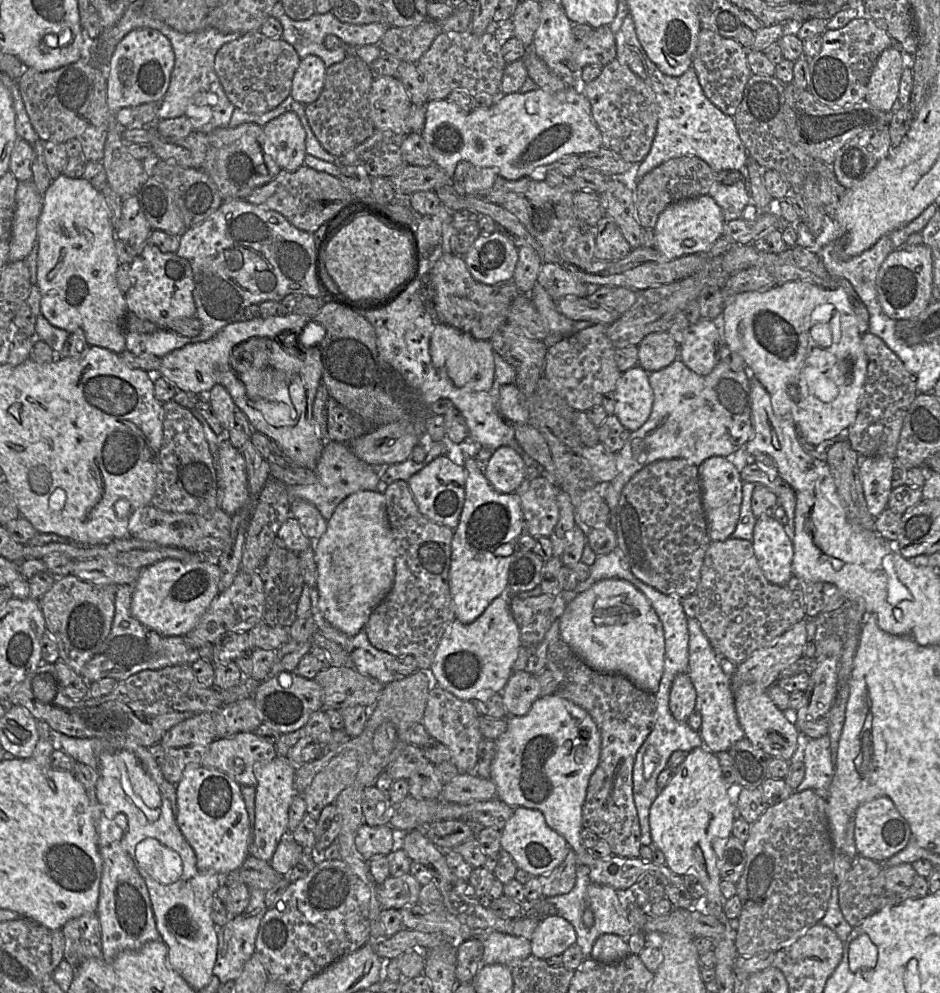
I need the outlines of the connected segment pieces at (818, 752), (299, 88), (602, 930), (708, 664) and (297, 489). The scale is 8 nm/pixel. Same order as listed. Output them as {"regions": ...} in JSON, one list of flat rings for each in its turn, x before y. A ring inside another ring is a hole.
{"regions":[[[827,734,808,740,804,749,803,762,805,775,796,791,801,792,810,789,826,800,834,774,830,753,830,738]],[[316,55,302,58,292,81,293,99,305,105,316,101,324,87,326,69,323,60]],[[586,865,577,867,576,882,572,890,566,894,543,897,543,899,553,905,556,909,556,915,559,915,569,921,576,931,576,944,582,949,585,959,591,957,591,952,595,940,602,934,613,933,628,939,635,933,635,928,629,922,627,913,622,905,622,897,617,891,607,885,592,883,589,878,590,869],[590,908,594,914,594,924,586,927,582,921,584,911]],[[688,618,689,663,688,675,696,690,695,709,700,712,702,724,699,734,703,742,713,753,728,751,738,740,745,737,734,706,730,678,721,664,720,657,711,646,696,618]],[[326,441,316,466,313,469,315,481,310,484,287,486,289,502,302,499,313,504,323,518,329,520,336,506,349,495,358,491,375,491,379,472,375,467,361,461,348,444]]]}

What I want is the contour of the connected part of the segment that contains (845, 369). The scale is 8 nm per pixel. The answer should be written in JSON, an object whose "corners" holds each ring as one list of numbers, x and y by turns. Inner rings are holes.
{"corners":[[790,281,784,284,778,284,767,291,744,292,735,295,733,298,728,298,722,316,724,321,724,344,744,359,750,375,759,380,765,387,771,397,772,406,776,415,785,419,791,419,796,425,797,432,802,433,805,439,813,445,818,445,829,440,837,441,841,437,845,437,847,429,856,419,862,400,868,359,862,344,862,335,859,332,857,316,843,288,820,288,817,285,803,281],[817,323,829,323,830,325,832,344,827,348,818,345,811,335,811,329]]}

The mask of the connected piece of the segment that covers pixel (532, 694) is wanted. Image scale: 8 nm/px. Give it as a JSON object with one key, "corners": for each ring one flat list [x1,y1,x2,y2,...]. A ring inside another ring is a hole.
{"corners":[[527,671,512,673,501,695,507,715,522,717,540,697,540,683,536,675]]}

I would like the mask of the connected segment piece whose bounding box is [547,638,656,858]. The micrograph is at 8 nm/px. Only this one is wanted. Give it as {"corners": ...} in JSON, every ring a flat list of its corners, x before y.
{"corners":[[561,638,548,647,547,668,556,681,554,694,587,711,601,734,600,759,589,779,582,826,606,841,613,855,640,857,641,832,633,798,633,767,638,750,656,723,656,697,621,674,593,669]]}

